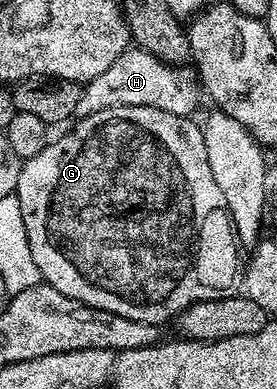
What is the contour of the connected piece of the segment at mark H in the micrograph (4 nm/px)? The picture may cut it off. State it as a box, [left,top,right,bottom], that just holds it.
[75,46,201,116]

